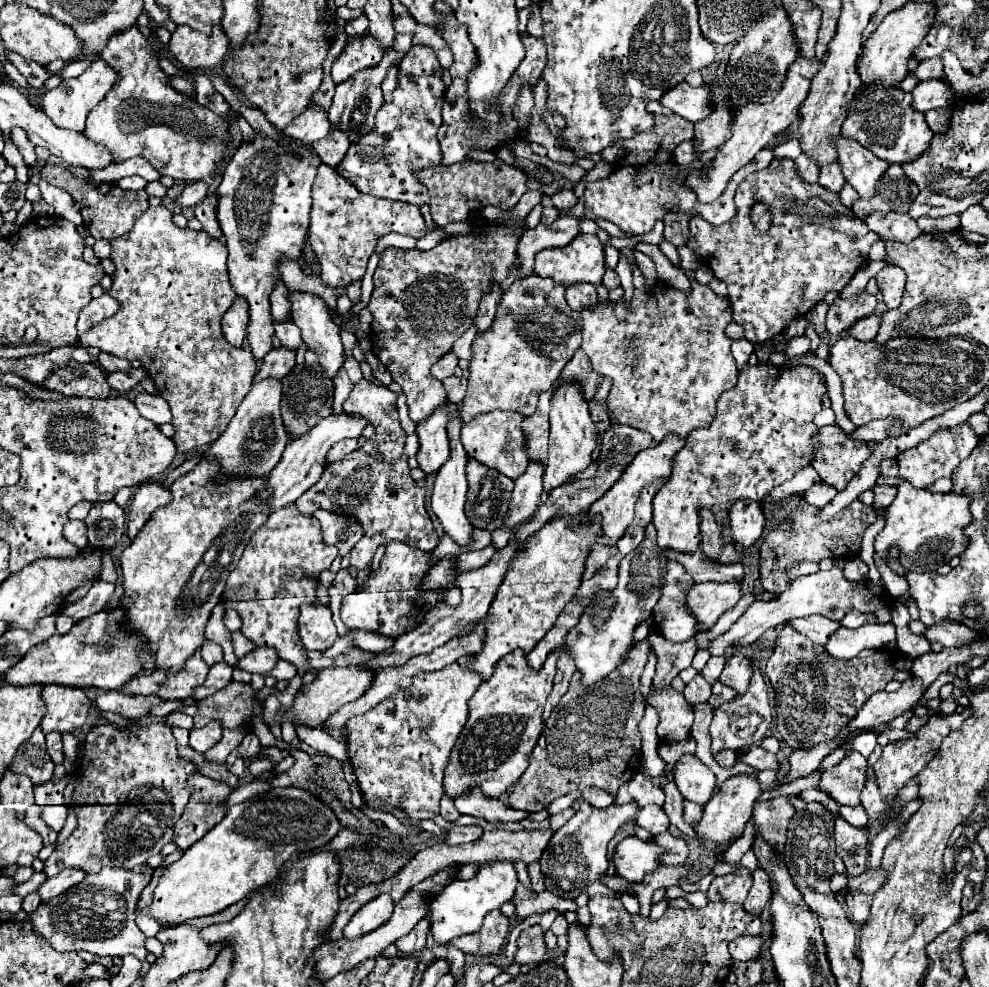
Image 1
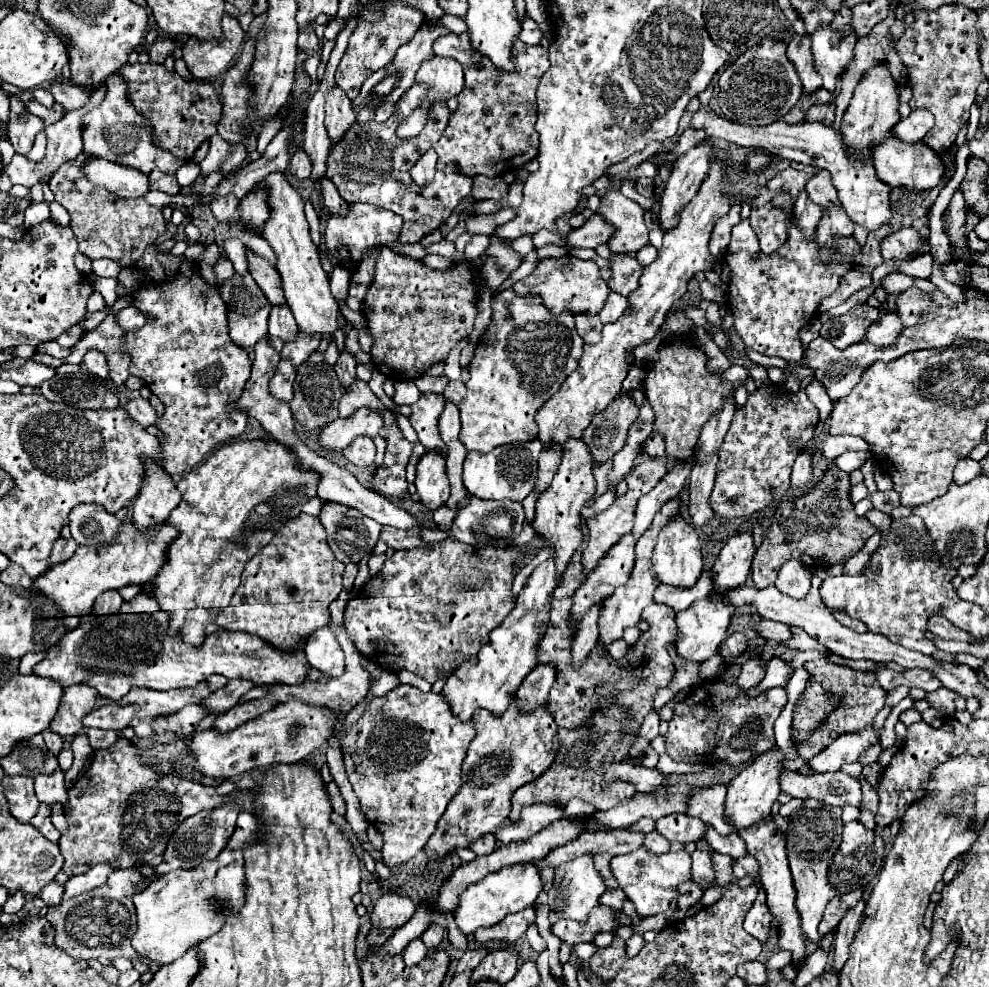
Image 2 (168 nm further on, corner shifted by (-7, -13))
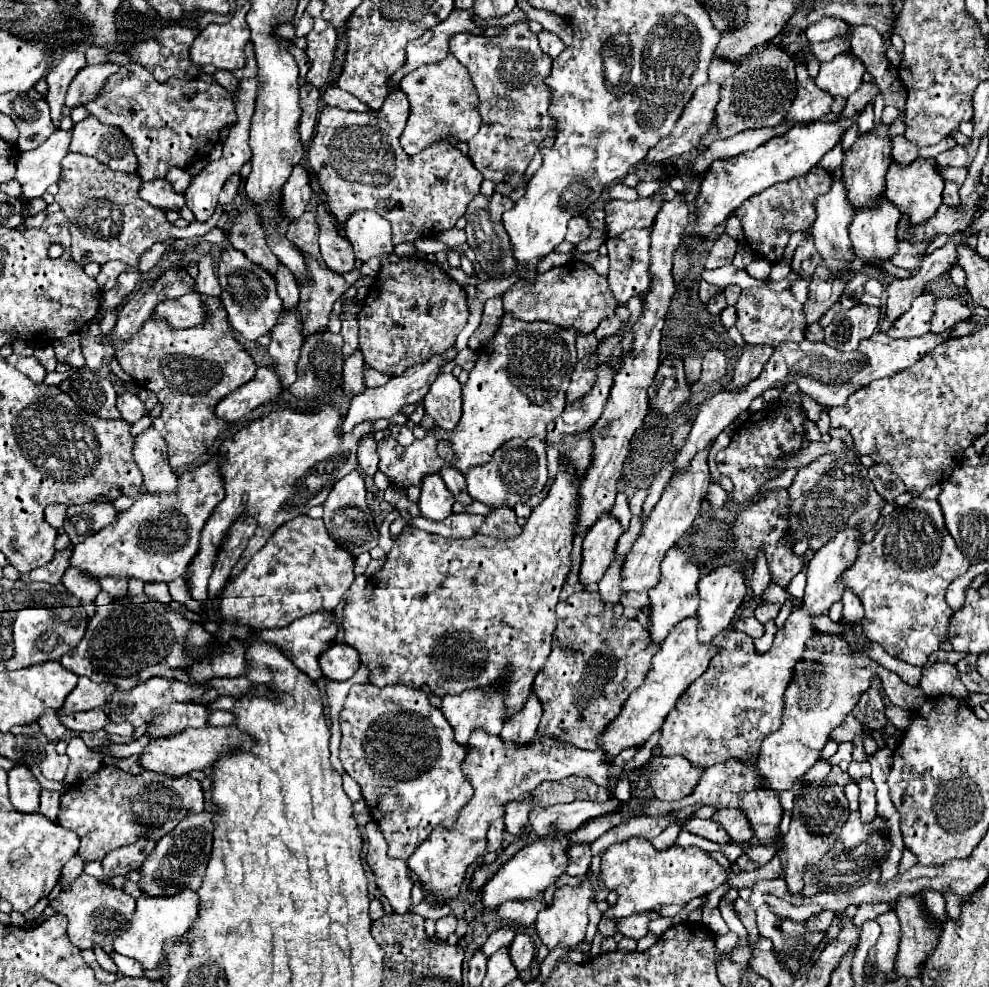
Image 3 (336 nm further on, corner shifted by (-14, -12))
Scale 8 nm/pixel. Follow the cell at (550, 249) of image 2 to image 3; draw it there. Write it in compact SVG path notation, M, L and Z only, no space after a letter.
M494 192L492 196L478 194L468 204L468 210L464 214L464 218L466 218L464 232L468 236L468 244L474 250L480 268L486 270L486 272L496 272L498 274L498 272L512 272L512 270L516 270L516 262L512 258L512 248L510 248L510 242L508 242L508 234L506 234L506 230L504 230L504 226L500 222L502 214L508 208L512 208L512 206L514 206L514 202L508 196L504 196L504 194L498 194L498 192Z

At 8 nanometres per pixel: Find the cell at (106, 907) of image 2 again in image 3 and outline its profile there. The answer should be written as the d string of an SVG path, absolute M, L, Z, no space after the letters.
M82 872L76 878L76 882L72 882L72 886L66 886L66 890L62 890L54 900L50 900L50 906L56 912L66 914L68 938L74 946L78 948L102 946L106 952L112 952L112 938L126 928L128 920L132 920L136 900L124 894L122 890L100 884L96 878Z

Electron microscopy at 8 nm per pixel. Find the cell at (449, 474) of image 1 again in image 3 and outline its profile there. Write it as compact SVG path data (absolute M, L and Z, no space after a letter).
M442 372L436 382L430 386L428 394L424 396L426 414L434 418L434 422L444 428L452 430L462 416L462 386L456 376Z

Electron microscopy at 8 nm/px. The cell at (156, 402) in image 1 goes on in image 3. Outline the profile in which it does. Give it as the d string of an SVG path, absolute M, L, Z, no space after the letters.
M122 392L118 394L116 398L116 408L120 410L122 418L130 424L138 422L142 416L144 416L144 404L140 402L140 398L136 394L130 394L130 392Z

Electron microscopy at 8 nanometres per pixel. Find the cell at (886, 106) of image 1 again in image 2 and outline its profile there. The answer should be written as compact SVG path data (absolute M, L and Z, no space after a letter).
M893 131L881 143L877 143L877 147L873 147L871 159L875 163L879 179L889 183L891 187L903 185L913 191L925 191L925 189L935 187L939 183L941 175L945 173L939 153L935 153L927 143L923 143L923 141L901 143L901 139L897 139L897 135L893 135Z

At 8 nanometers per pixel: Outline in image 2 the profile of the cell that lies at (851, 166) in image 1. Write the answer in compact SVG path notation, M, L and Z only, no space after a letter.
M699 107L693 113L691 127L703 129L707 137L721 137L729 143L749 147L749 149L767 149L789 161L799 161L819 169L827 169L831 173L833 185L839 191L839 201L845 213L851 217L853 223L863 225L867 231L873 231L891 219L891 211L889 211L891 187L887 183L881 183L881 179L877 179L877 171L871 159L853 159L853 155L849 155L849 147L845 147L841 133L835 131L833 127L827 127L823 123L807 123L807 121L797 125L777 121L765 127L751 127L741 123L729 123L729 119L713 113L709 107Z

